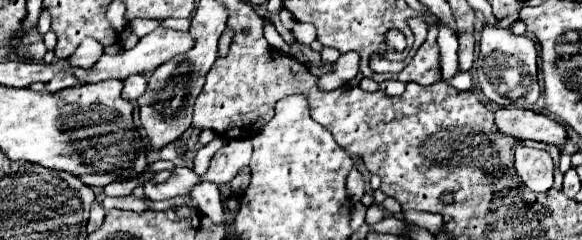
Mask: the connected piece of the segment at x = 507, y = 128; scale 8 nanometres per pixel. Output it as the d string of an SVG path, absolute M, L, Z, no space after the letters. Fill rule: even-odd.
M504 109L494 113L494 123L500 133L516 137L520 141L544 141L560 145L566 141L566 129L562 123L550 119L548 115L534 113L530 109Z

